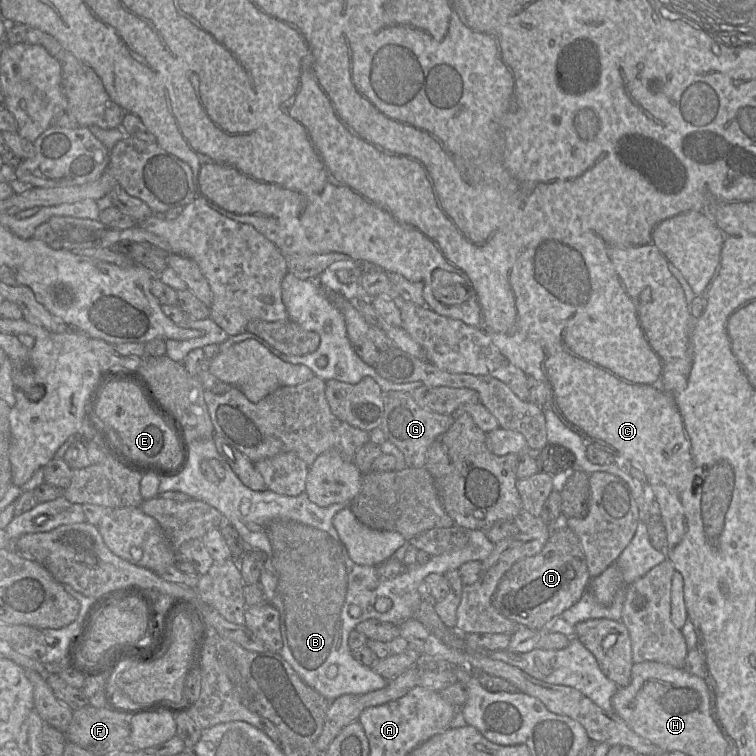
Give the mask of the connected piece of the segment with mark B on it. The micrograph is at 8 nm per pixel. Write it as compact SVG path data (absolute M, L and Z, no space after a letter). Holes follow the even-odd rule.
M212 439L189 443L189 461L184 471L177 476L160 480L158 493L166 491L180 491L214 507L236 528L245 542L245 553L259 549L267 554L259 582L266 601L280 613L283 647L279 653L307 685L329 701L344 694L365 694L380 690L388 683L353 657L348 638L359 623L376 619L400 626L416 616L422 601L418 588L429 574L444 575L448 570L459 569L466 562L482 562L495 547L488 540L485 531L466 530L469 540L465 547L431 556L425 564L408 566L395 578L380 578L376 566L358 565L351 560L333 525L334 516L350 504L336 503L320 507L305 492L298 496L288 496L268 489L253 491L222 460ZM205 459L221 461L225 469L223 480L213 483L205 477L200 469L200 464ZM378 597L386 597L392 601L388 611L378 612L375 609ZM351 605L357 605L361 609L358 618L349 615ZM331 665L338 667L338 673L333 679L327 677L327 670Z

